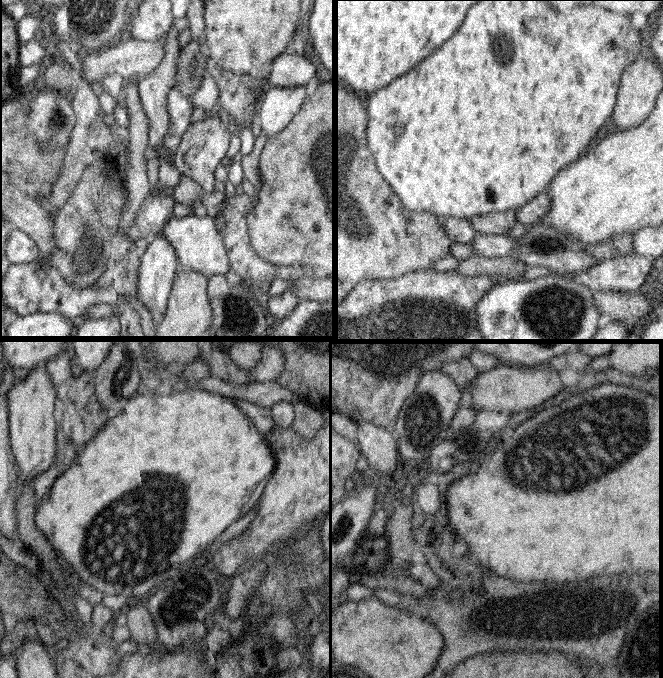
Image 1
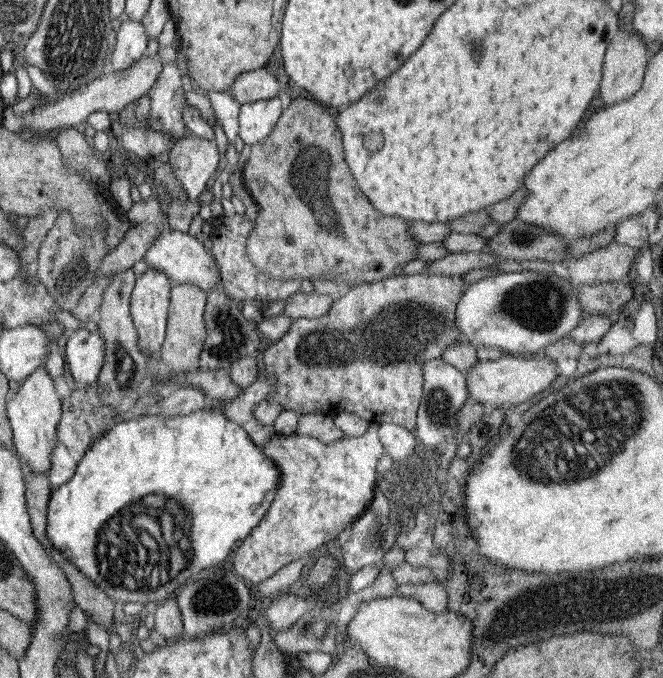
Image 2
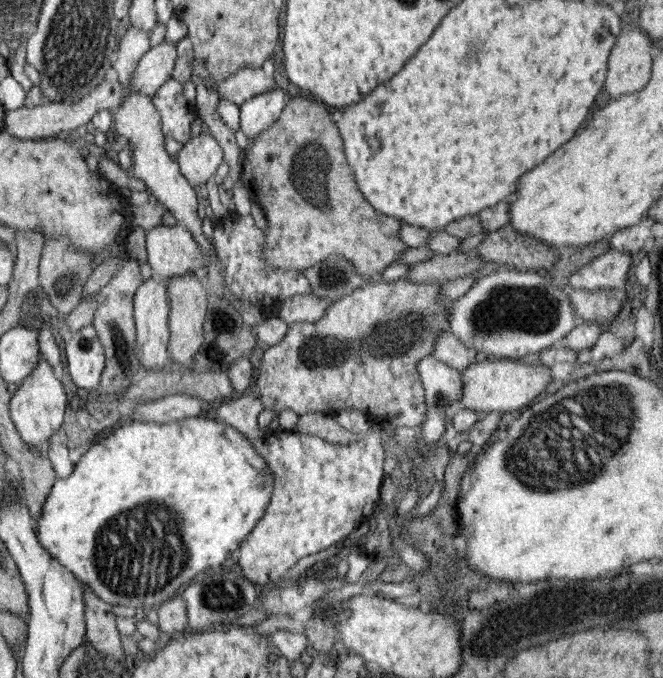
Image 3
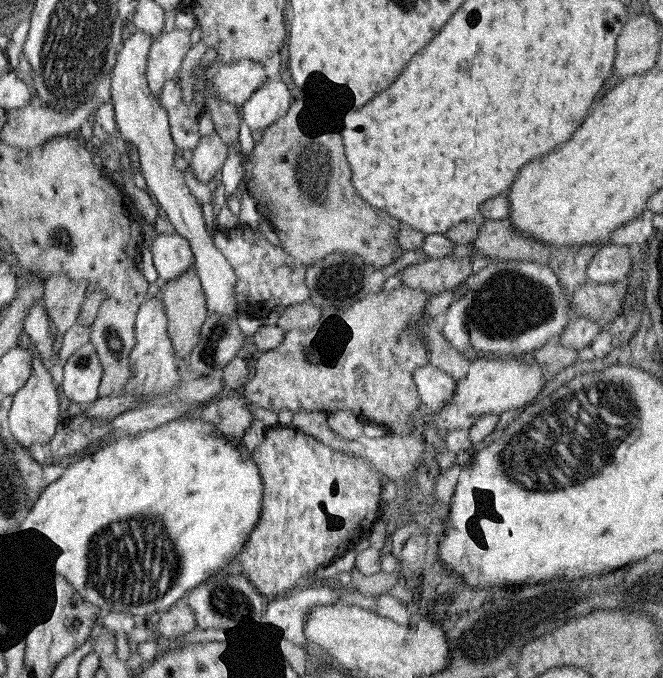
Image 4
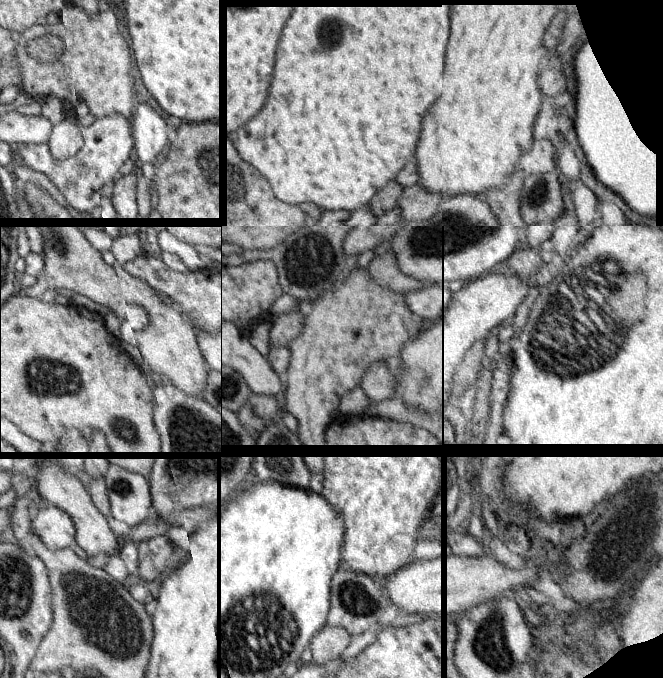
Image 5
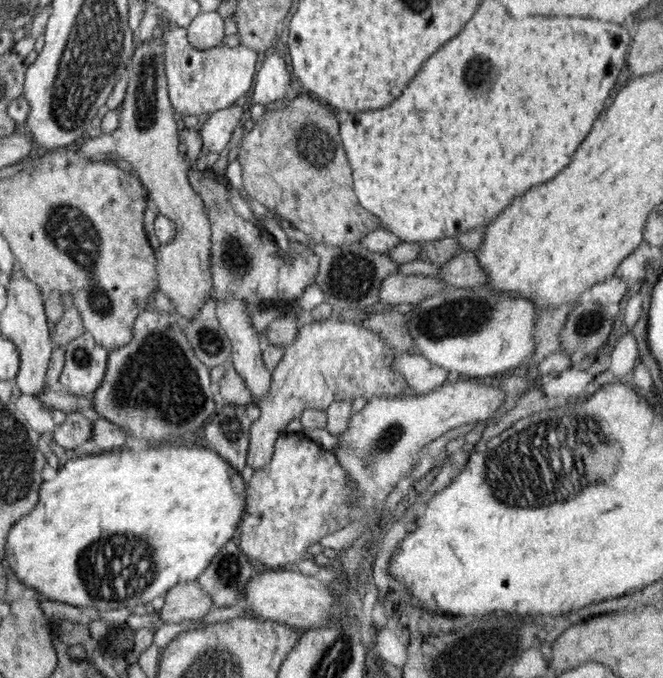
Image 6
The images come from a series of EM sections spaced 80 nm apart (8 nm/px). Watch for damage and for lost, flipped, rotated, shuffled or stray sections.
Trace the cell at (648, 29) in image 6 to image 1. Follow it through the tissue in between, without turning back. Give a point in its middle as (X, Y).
(642, 82)

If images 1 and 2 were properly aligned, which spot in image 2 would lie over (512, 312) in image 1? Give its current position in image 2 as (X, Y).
(501, 303)

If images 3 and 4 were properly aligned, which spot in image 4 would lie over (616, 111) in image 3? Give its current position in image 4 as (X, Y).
(619, 97)

